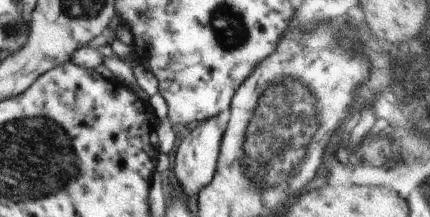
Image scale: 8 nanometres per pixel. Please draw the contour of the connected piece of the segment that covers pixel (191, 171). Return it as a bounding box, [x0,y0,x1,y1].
[173,117,223,196]

